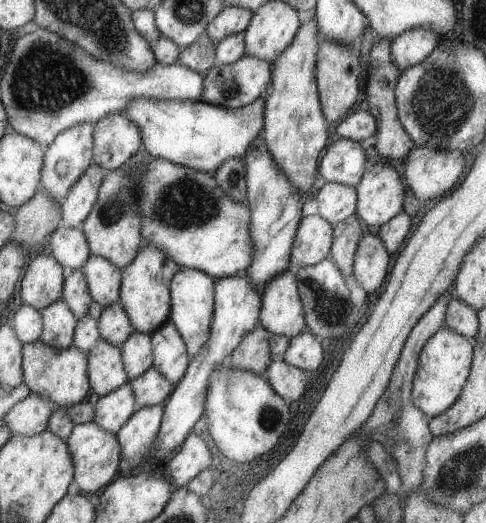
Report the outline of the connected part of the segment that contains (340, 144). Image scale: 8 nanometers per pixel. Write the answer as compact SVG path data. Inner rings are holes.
M337 138L318 161L322 181L354 187L365 172L365 151L357 141Z

